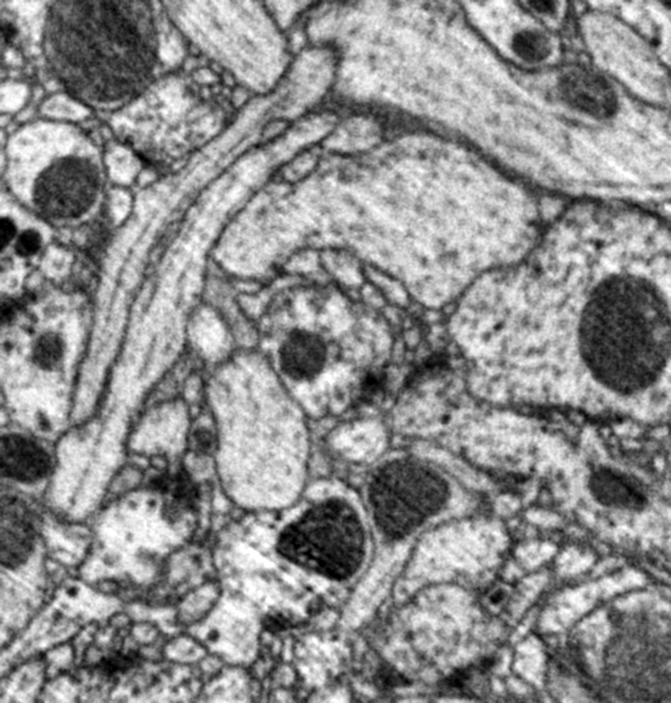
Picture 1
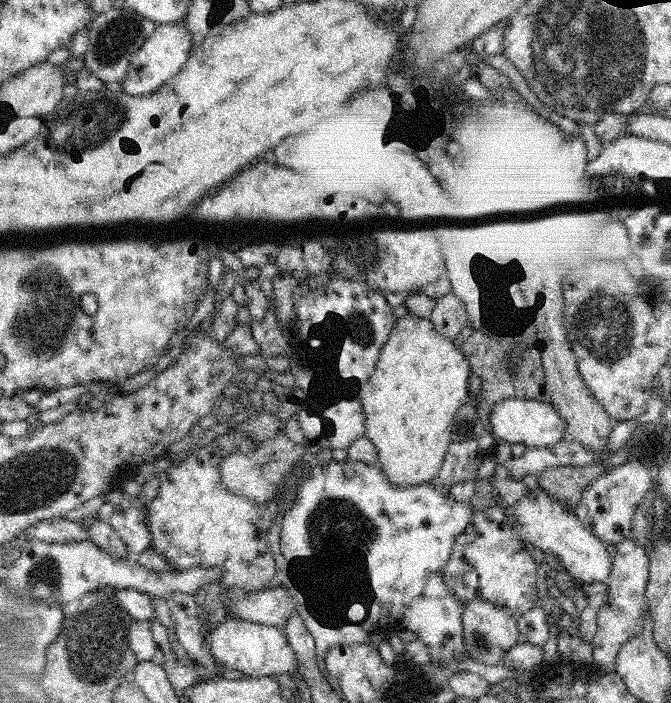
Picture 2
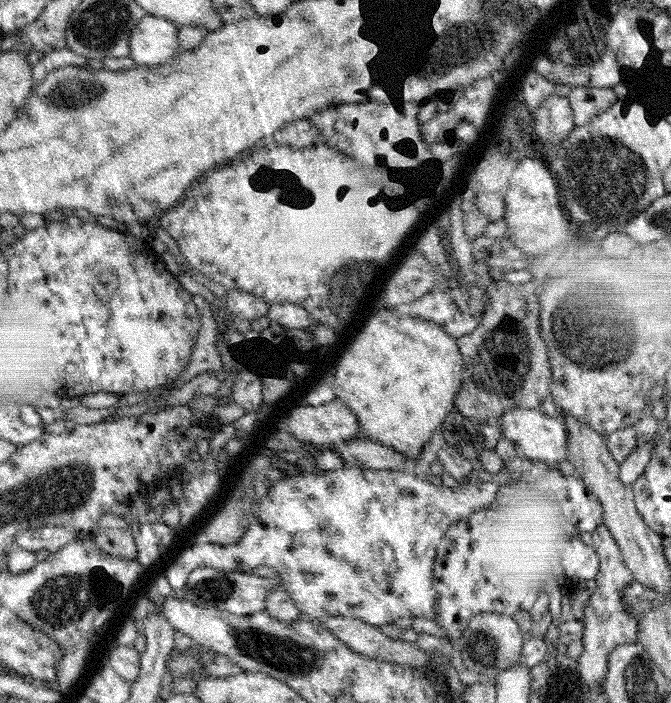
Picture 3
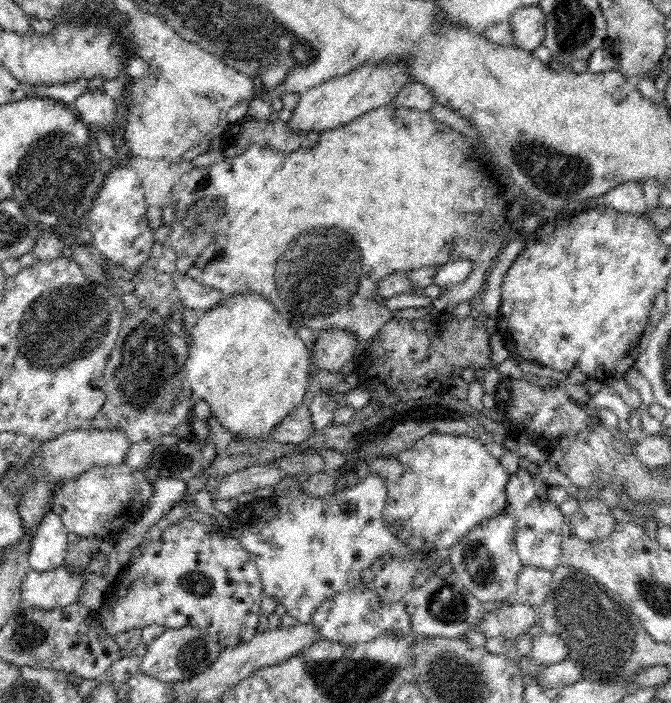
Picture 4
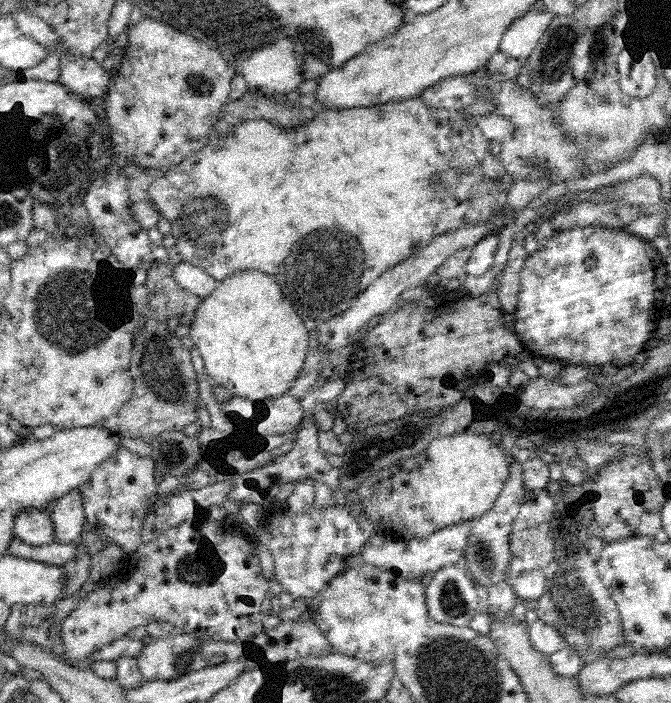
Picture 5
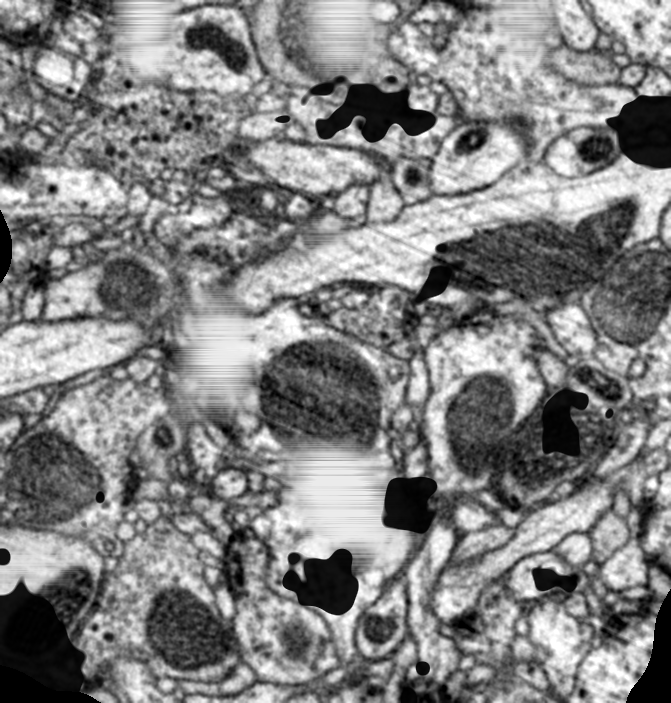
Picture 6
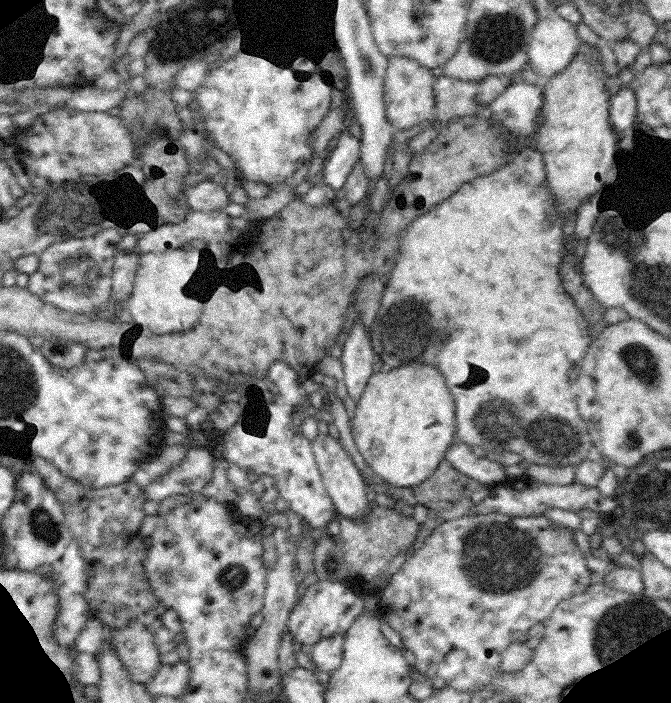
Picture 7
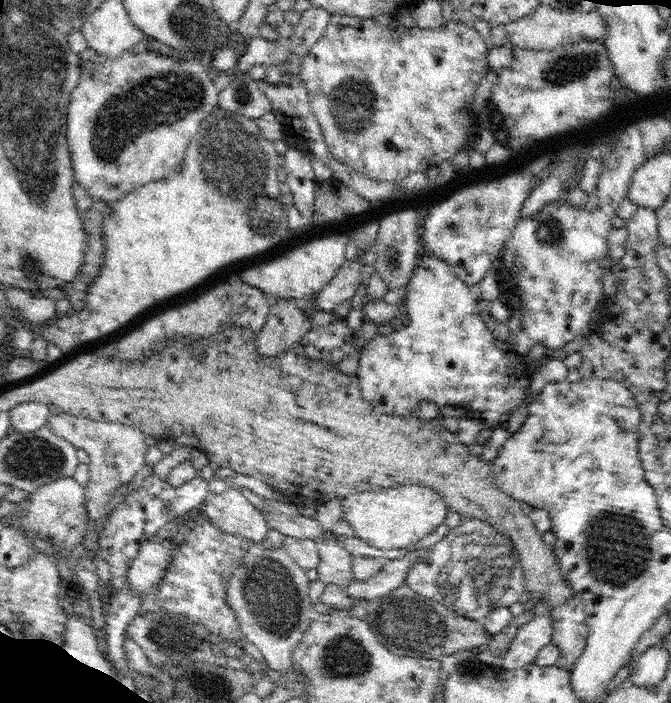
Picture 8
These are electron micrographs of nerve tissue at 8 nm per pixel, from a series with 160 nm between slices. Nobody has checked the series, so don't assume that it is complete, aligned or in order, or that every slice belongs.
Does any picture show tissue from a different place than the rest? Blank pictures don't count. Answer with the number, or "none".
6

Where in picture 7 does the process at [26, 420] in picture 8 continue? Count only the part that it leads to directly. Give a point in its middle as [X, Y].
[516, 109]

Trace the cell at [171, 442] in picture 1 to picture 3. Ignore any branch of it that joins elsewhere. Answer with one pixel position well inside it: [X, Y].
[534, 436]

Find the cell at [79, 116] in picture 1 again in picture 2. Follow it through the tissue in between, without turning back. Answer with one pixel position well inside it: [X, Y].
[668, 128]

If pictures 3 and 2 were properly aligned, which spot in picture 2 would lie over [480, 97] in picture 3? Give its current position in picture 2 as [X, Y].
[448, 93]

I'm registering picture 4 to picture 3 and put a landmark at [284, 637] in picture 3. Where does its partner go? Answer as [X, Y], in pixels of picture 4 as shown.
[374, 651]

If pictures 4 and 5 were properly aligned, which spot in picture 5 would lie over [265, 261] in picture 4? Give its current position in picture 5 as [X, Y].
[266, 262]

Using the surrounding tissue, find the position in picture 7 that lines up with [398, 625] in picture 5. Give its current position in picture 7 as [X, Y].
[64, 412]

